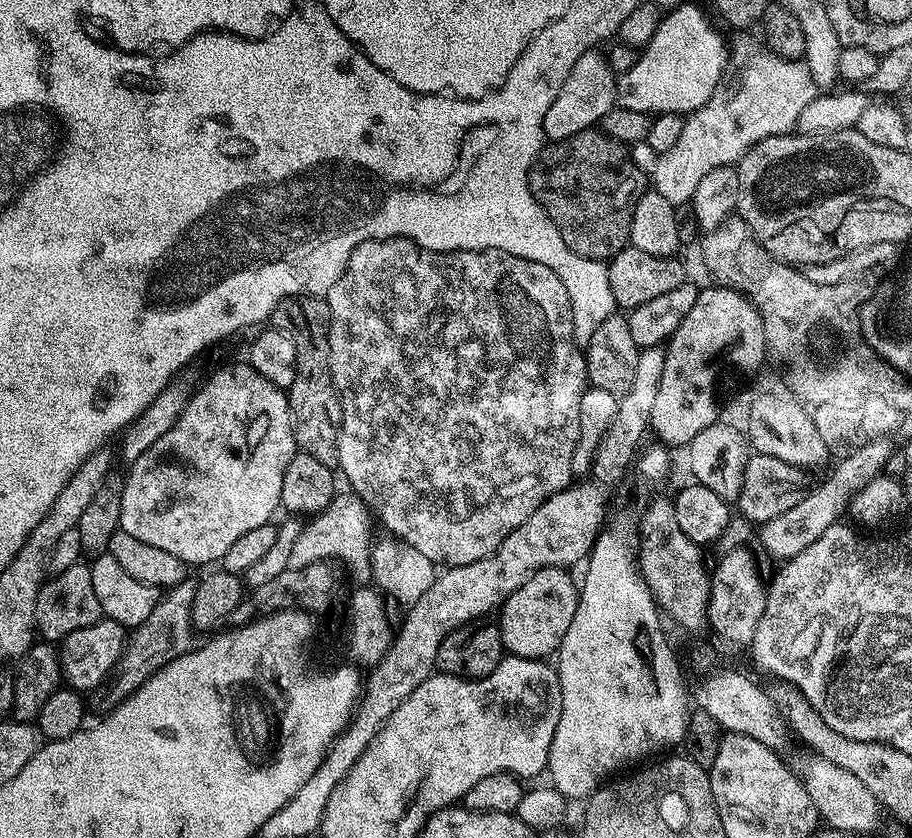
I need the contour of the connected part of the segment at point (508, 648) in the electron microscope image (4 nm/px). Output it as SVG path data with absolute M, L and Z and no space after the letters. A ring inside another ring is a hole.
M543 568L505 598L498 612L505 653L527 660L544 660L551 652L552 655L559 653L562 638L566 638L570 622L574 622L574 610L578 610L580 601L580 589L577 581L572 581L572 574L566 568Z

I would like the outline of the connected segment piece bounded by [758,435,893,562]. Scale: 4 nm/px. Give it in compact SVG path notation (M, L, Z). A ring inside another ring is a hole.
M886 435L866 442L866 446L854 450L854 454L843 457L837 463L840 465L833 470L832 477L825 484L820 485L813 492L805 491L800 501L790 506L790 510L778 514L778 518L770 518L765 524L759 525L758 540L760 536L761 546L776 559L776 562L783 562L802 554L802 550L806 550L810 542L822 538L822 534L826 534L826 530L830 530L830 526L843 517L840 516L843 512L845 515L853 494L865 488L887 469L884 467L892 456L892 439L891 435Z

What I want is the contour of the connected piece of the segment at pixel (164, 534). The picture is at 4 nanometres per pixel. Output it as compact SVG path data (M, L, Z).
M247 362L240 364L228 364L221 372L216 372L200 389L191 393L190 399L184 405L184 413L177 418L176 424L138 462L134 462L128 469L128 477L124 480L124 488L119 489L120 494L120 531L126 534L134 534L134 538L139 538L141 542L147 542L149 546L159 546L169 554L174 554L174 558L182 558L185 564L195 566L195 564L212 564L223 561L226 550L230 550L230 545L236 539L242 538L250 530L255 530L258 526L269 523L273 519L272 515L280 508L280 495L282 494L282 474L286 474L286 466L290 466L290 458L298 451L296 439L292 433L292 419L288 409L288 398L285 389L274 386L262 374L255 372Z

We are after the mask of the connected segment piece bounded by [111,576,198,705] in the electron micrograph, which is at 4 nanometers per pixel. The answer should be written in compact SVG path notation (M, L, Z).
M187 576L178 586L167 589L146 621L133 629L125 645L123 657L116 665L114 679L111 681L113 705L121 704L125 698L133 696L157 670L164 668L169 661L191 649L194 642L192 612L197 586L198 582L193 577Z

